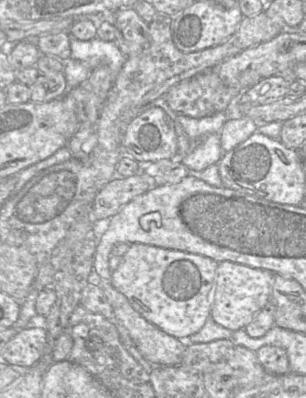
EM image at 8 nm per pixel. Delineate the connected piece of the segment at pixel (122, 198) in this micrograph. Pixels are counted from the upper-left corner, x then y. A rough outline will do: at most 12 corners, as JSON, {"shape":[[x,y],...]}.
{"shape":[[144,172],[112,179],[97,193],[90,221],[114,216],[156,188]]}

